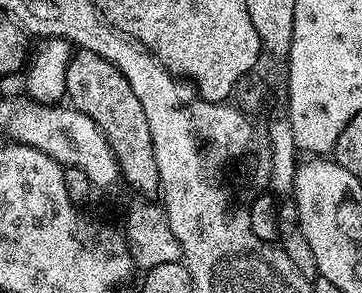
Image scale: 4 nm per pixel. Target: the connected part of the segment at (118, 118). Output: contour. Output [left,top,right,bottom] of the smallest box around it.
[65,50,159,197]

